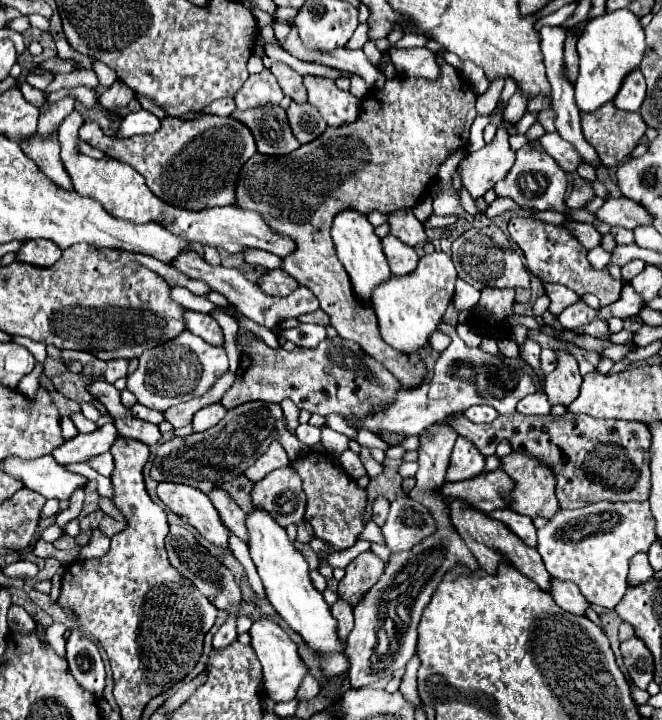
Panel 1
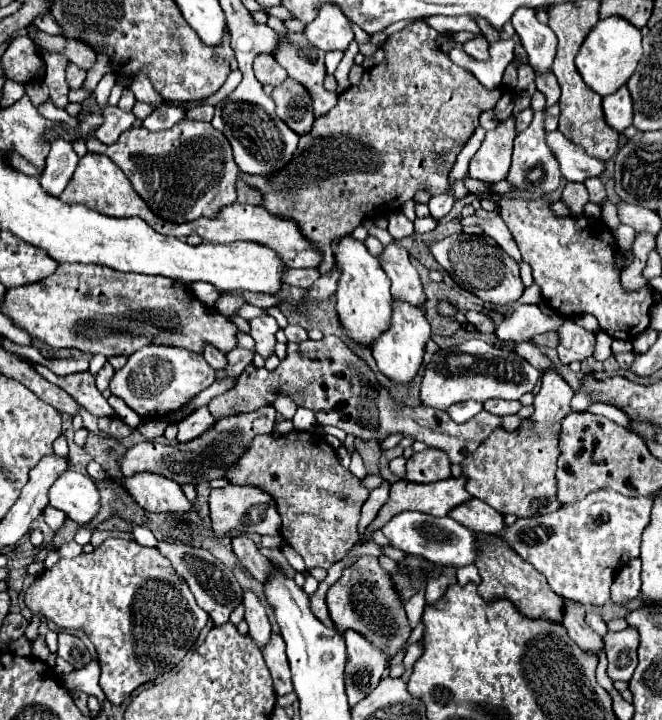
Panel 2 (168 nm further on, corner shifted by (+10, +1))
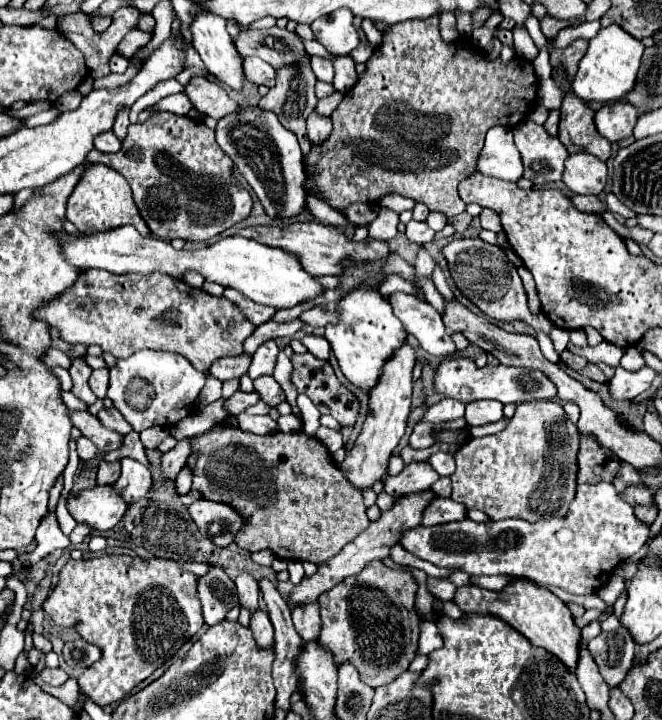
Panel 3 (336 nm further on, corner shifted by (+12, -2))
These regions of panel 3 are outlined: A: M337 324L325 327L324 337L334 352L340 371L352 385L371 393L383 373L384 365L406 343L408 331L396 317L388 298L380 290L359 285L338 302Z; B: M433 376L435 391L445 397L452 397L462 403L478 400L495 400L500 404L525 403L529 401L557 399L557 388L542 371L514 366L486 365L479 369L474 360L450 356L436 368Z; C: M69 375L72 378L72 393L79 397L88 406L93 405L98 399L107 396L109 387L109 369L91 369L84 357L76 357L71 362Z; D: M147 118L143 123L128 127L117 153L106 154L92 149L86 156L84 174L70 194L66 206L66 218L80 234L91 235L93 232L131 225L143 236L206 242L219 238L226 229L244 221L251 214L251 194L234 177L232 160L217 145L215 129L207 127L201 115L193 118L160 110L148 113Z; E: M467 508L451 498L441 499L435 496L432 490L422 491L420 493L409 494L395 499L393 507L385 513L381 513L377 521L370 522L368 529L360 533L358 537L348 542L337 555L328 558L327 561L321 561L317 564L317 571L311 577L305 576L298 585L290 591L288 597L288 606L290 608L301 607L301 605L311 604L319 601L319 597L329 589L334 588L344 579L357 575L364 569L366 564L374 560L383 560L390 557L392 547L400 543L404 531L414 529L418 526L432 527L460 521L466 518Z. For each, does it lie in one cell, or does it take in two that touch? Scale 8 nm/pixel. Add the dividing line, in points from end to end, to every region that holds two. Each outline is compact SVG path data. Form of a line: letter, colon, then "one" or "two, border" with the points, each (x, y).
A: one
B: one
C: two, border (92, 369), (87, 379), (87, 385), (96, 398)
D: two, border (86, 164), (104, 164), (123, 178), (130, 188), (133, 203), (151, 235)
E: two, border (434, 495), (423, 508), (419, 521), (420, 525)

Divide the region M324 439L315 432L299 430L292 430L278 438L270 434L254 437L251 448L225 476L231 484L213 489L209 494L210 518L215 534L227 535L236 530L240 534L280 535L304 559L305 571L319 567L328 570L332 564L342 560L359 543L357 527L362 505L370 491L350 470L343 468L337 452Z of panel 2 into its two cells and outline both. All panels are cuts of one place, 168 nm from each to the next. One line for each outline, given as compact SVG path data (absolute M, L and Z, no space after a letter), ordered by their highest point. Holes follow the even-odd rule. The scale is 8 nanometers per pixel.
M292 430L278 438L270 434L259 435L254 437L251 448L246 450L237 465L225 476L232 484L259 486L274 495L282 520L280 536L304 559L305 571L313 571L319 567L328 570L359 543L357 527L361 509L370 494L359 478L347 468L343 468L337 452L324 439L315 432L299 430Z
M229 484L224 488L213 489L208 498L210 518L215 534L227 535L231 530L240 534L255 532L259 535L280 535L281 515L273 494L254 485Z

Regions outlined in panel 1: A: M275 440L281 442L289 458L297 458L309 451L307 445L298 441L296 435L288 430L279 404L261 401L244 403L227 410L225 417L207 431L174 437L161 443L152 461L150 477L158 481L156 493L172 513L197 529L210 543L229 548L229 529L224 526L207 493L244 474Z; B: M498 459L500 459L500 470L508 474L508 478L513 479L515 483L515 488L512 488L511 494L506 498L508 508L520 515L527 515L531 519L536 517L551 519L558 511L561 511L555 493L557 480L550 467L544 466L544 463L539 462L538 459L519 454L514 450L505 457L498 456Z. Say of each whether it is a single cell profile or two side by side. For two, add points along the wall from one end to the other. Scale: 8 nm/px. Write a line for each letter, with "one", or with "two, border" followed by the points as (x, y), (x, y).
A: two, border (158, 482), (171, 481), (188, 484), (206, 494)
B: one

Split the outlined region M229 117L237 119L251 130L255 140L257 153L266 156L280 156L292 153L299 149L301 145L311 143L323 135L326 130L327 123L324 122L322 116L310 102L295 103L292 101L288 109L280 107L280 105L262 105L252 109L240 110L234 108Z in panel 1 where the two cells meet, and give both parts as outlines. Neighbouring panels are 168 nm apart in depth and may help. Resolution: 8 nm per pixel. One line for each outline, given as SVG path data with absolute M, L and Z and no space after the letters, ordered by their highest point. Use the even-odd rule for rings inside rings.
M292 101L286 113L292 132L301 145L311 143L326 130L327 123L310 102Z
M262 105L261 107L254 107L252 109L240 110L234 108L229 117L237 119L251 130L255 140L257 153L266 156L280 156L292 153L292 151L299 149L301 144L294 136L292 129L287 119L287 113L280 105Z

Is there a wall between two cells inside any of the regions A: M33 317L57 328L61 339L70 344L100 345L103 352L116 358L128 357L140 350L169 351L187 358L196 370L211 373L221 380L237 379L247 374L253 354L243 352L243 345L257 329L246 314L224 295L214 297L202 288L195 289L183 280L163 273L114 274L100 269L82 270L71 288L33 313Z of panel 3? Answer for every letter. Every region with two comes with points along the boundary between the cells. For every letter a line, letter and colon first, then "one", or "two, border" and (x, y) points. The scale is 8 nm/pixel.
A: two, border (242, 352), (217, 359), (209, 367), (208, 371)

